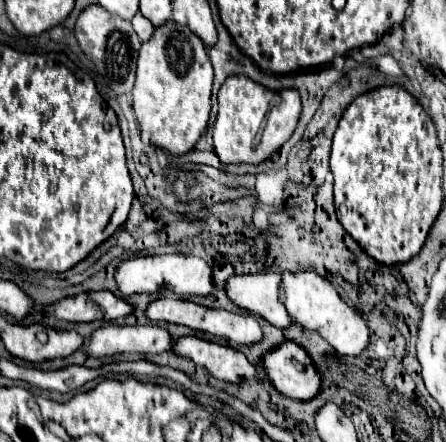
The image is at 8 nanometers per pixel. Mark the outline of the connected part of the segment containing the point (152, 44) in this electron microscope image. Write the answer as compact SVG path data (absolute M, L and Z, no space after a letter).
M166 21L154 29L152 37L142 43L138 55L136 83L132 89L132 107L140 131L148 135L152 145L172 153L184 155L194 149L202 137L210 117L210 95L214 83L214 69L208 57L208 47L188 27Z

